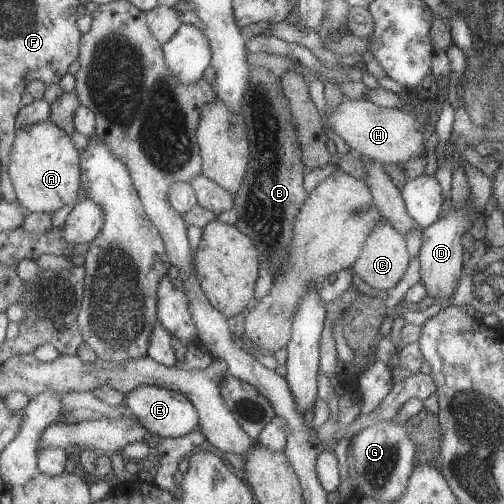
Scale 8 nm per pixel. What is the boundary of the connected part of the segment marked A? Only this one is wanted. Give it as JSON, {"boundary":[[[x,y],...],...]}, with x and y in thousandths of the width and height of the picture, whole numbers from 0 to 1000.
{"boundary":[[[73,242],[36,254],[18,321],[18,345],[36,397],[60,423],[97,421],[109,427],[125,409],[157,405],[161,315],[141,270],[109,242]]]}

